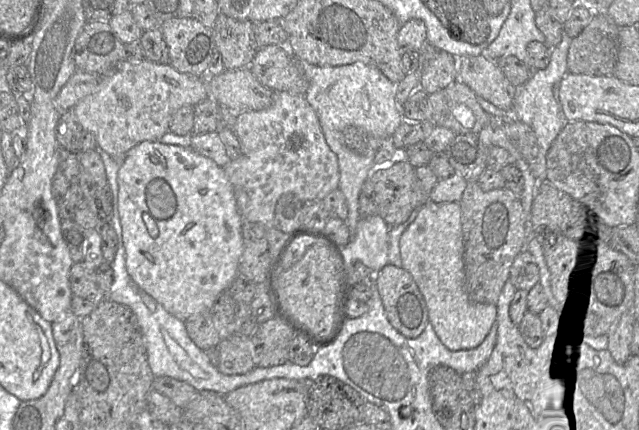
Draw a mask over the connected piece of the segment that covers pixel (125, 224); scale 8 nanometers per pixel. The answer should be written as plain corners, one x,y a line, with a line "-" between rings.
143,141
122,160
117,182
126,269
132,280
168,313
182,321
210,312
218,295
238,276
243,253
244,220
224,169
191,147

